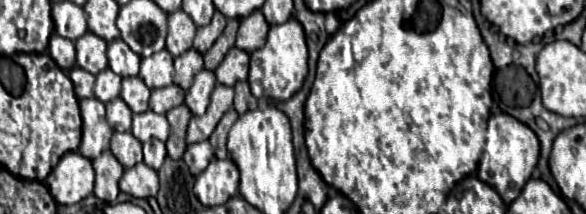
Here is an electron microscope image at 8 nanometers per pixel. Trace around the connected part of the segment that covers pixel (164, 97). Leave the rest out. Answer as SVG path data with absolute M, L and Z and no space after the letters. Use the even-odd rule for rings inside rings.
M177 84L165 86L165 88L157 88L151 92L151 100L149 100L149 108L157 114L165 114L167 110L181 106L185 98L185 90L179 88Z

